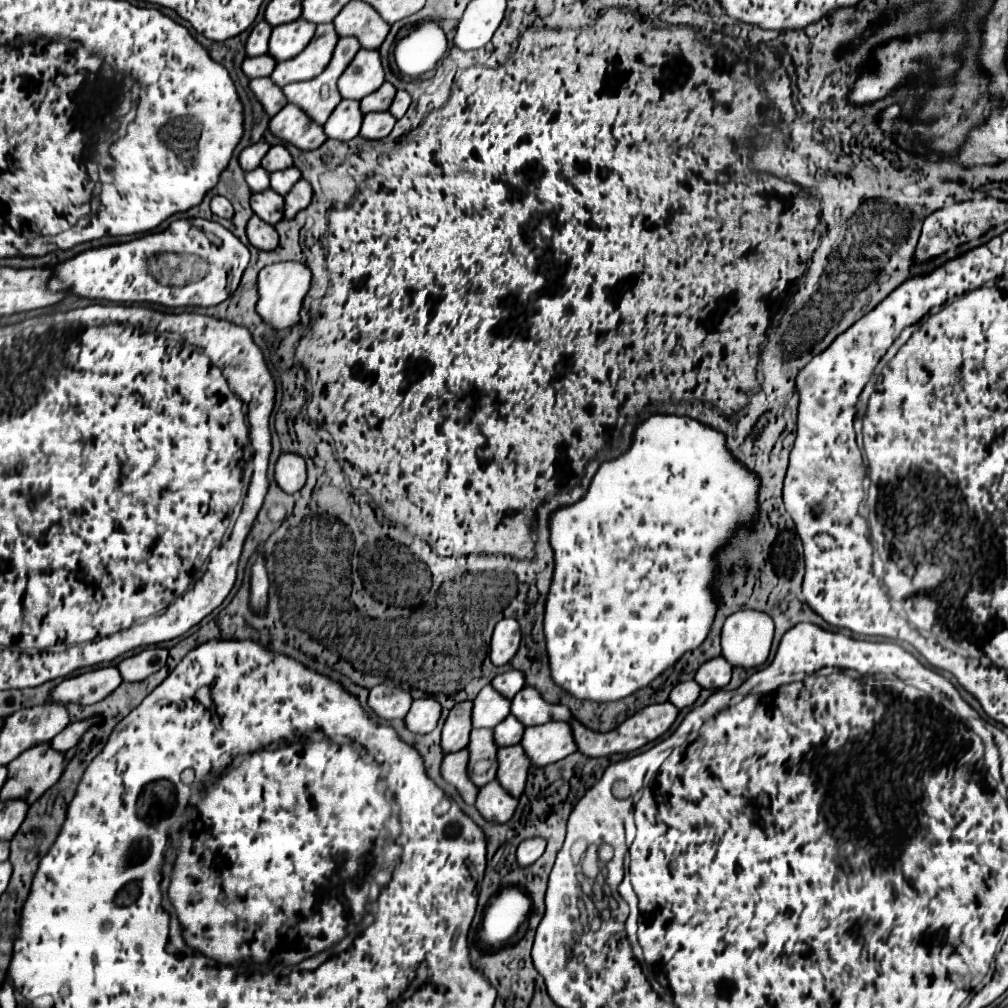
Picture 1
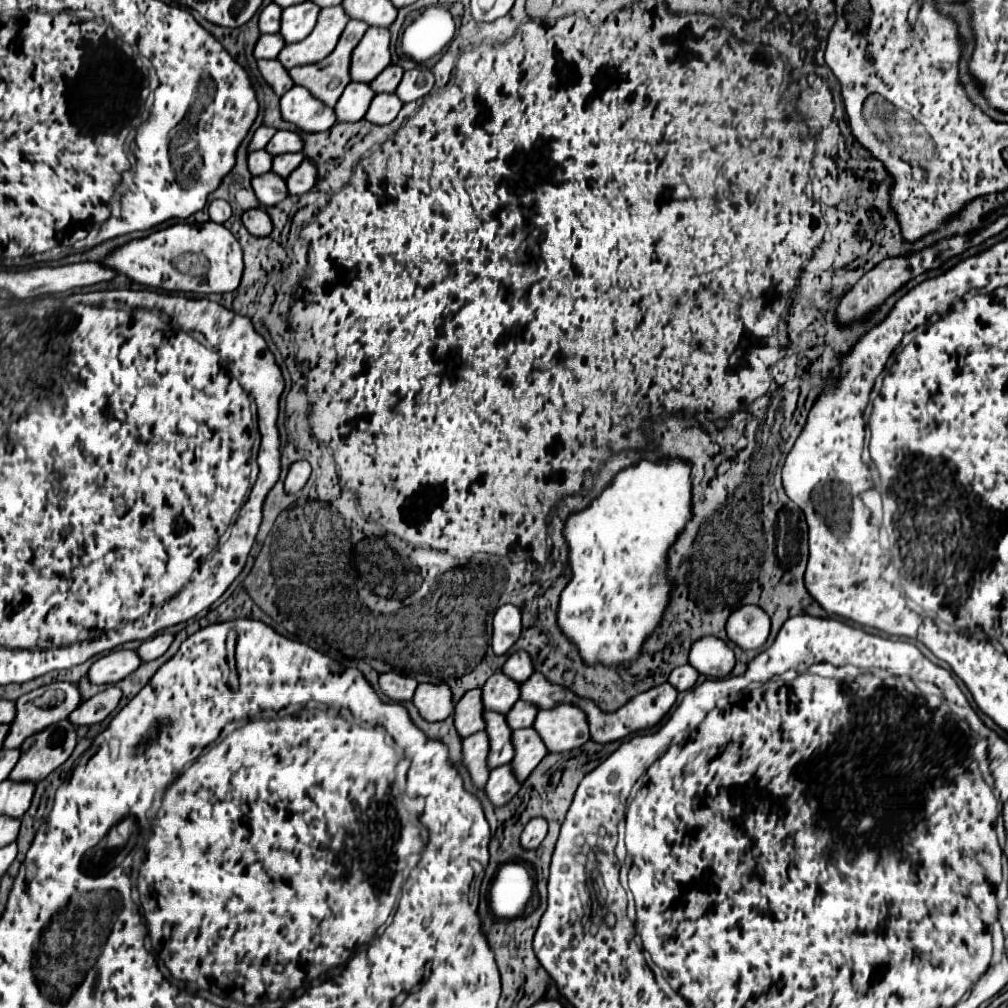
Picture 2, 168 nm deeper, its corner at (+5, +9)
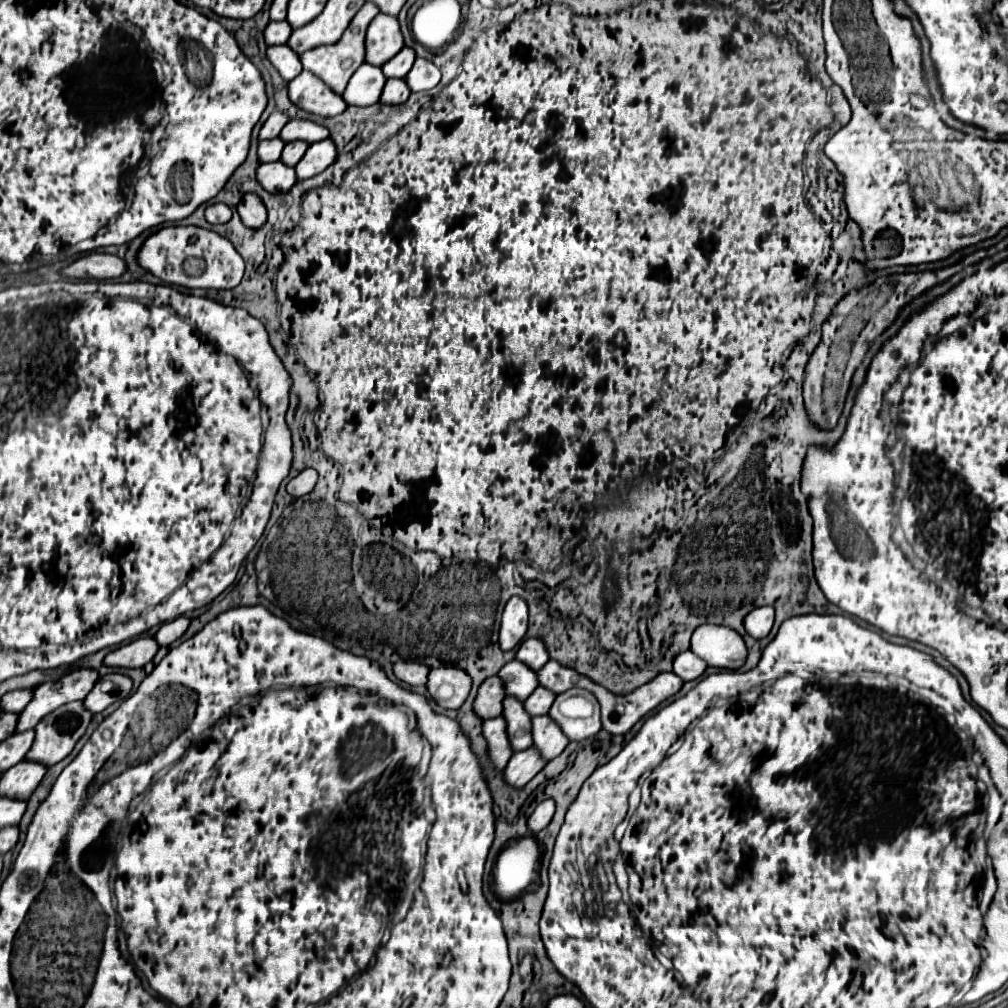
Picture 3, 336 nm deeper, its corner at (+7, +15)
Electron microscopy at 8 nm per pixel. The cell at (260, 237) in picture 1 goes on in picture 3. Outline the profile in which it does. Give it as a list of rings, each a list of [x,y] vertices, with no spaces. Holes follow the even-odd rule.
[[[247,193],[247,195],[243,197],[243,201],[239,203],[237,211],[239,211],[239,215],[241,215],[241,221],[243,221],[247,227],[257,229],[257,227],[261,227],[261,225],[267,221],[267,209],[265,209],[263,201],[261,201],[257,195],[253,195],[253,193]]]

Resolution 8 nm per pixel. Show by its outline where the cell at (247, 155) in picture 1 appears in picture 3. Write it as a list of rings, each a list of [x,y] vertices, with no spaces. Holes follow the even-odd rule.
[[[273,111],[271,113],[271,117],[265,121],[265,125],[263,125],[263,129],[261,129],[261,133],[259,133],[259,139],[263,141],[263,139],[275,139],[279,133],[281,133],[281,129],[287,125],[287,121],[289,121],[289,117],[285,115],[285,113],[281,113],[281,111]]]

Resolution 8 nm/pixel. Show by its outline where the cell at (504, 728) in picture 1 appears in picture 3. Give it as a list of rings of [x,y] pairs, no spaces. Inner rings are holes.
[[[537,687],[531,697],[525,701],[525,709],[535,717],[535,715],[545,715],[549,713],[553,701],[555,701],[555,693],[551,689],[543,689],[543,687]]]

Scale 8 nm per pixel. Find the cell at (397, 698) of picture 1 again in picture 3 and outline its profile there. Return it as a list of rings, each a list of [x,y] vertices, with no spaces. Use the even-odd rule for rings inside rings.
[[[397,661],[393,669],[395,669],[395,675],[397,675],[401,681],[405,681],[405,683],[409,683],[409,685],[413,685],[413,687],[427,683],[429,667],[423,665],[423,663],[415,663],[415,661],[409,661],[409,663],[407,663],[407,661]]]

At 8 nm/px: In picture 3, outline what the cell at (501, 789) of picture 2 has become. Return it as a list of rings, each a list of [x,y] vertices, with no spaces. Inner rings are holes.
[[[529,747],[525,751],[519,751],[511,757],[509,765],[505,767],[503,775],[505,781],[513,787],[525,787],[539,771],[543,771],[547,765],[547,761],[541,757],[541,753],[537,753],[537,747]]]

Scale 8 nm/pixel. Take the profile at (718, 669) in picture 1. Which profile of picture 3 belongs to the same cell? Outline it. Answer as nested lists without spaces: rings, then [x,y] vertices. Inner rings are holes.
[[[701,625],[693,633],[691,651],[703,657],[711,667],[739,669],[747,659],[743,637],[725,625]]]

